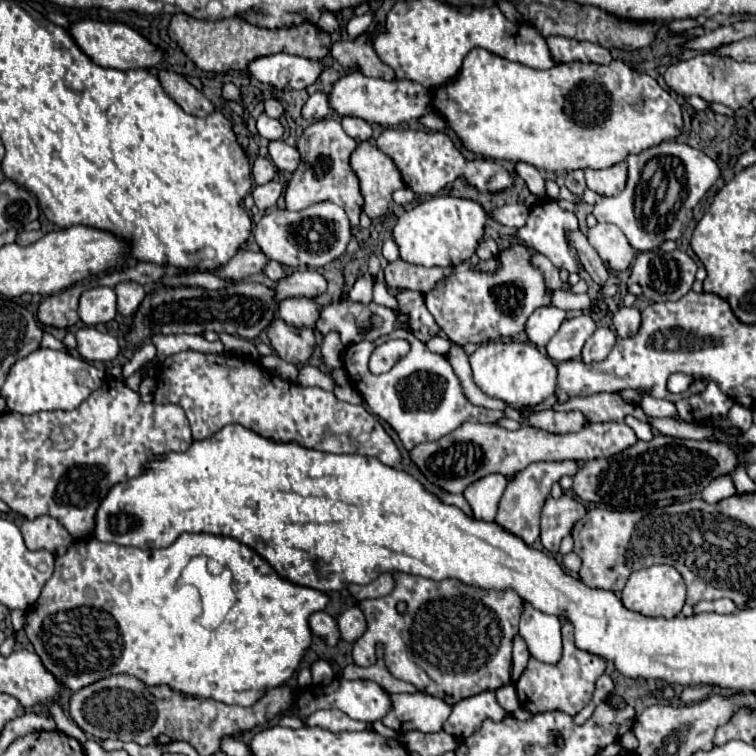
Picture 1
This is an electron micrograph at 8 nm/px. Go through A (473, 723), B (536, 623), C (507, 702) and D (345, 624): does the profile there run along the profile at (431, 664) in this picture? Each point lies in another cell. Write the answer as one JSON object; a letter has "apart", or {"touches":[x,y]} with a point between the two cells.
{"A":{"touches":[473,694]},"B":{"touches":[520,617]},"C":{"touches":[502,684]},"D":{"touches":[365,620]}}

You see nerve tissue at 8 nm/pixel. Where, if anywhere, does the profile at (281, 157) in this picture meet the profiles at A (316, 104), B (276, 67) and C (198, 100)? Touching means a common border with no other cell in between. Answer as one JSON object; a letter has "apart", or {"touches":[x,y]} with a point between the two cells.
{"A":"apart","B":"apart","C":"apart"}

